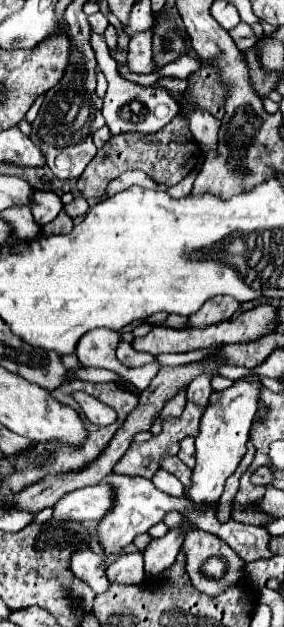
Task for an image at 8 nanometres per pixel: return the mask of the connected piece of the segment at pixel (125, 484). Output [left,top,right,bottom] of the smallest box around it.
[97,474,197,556]

